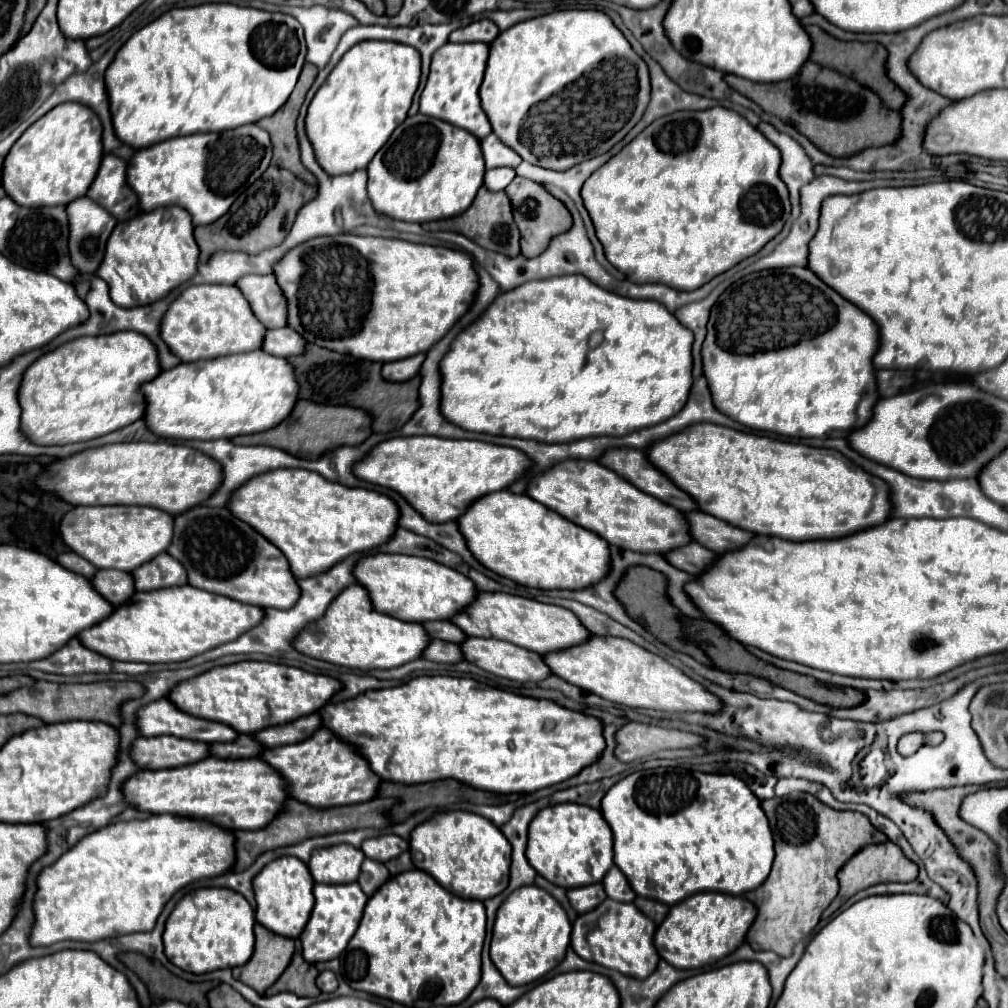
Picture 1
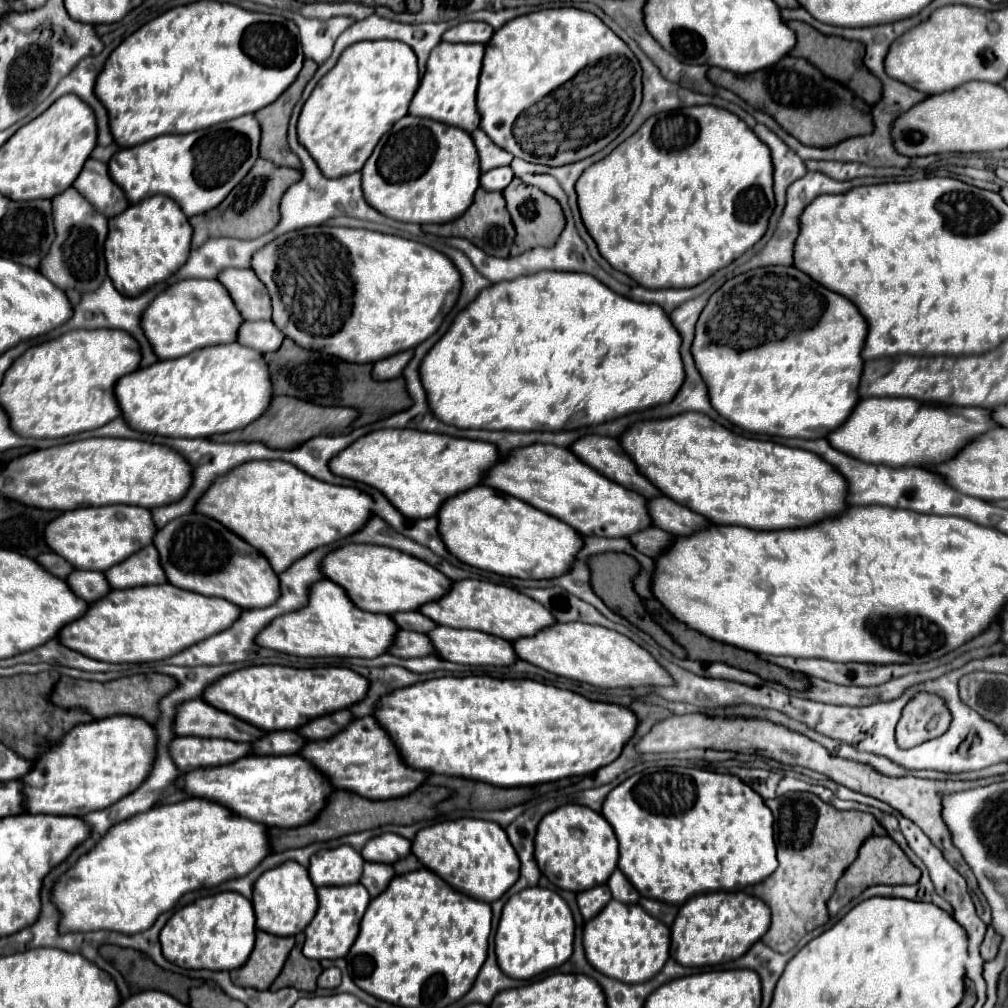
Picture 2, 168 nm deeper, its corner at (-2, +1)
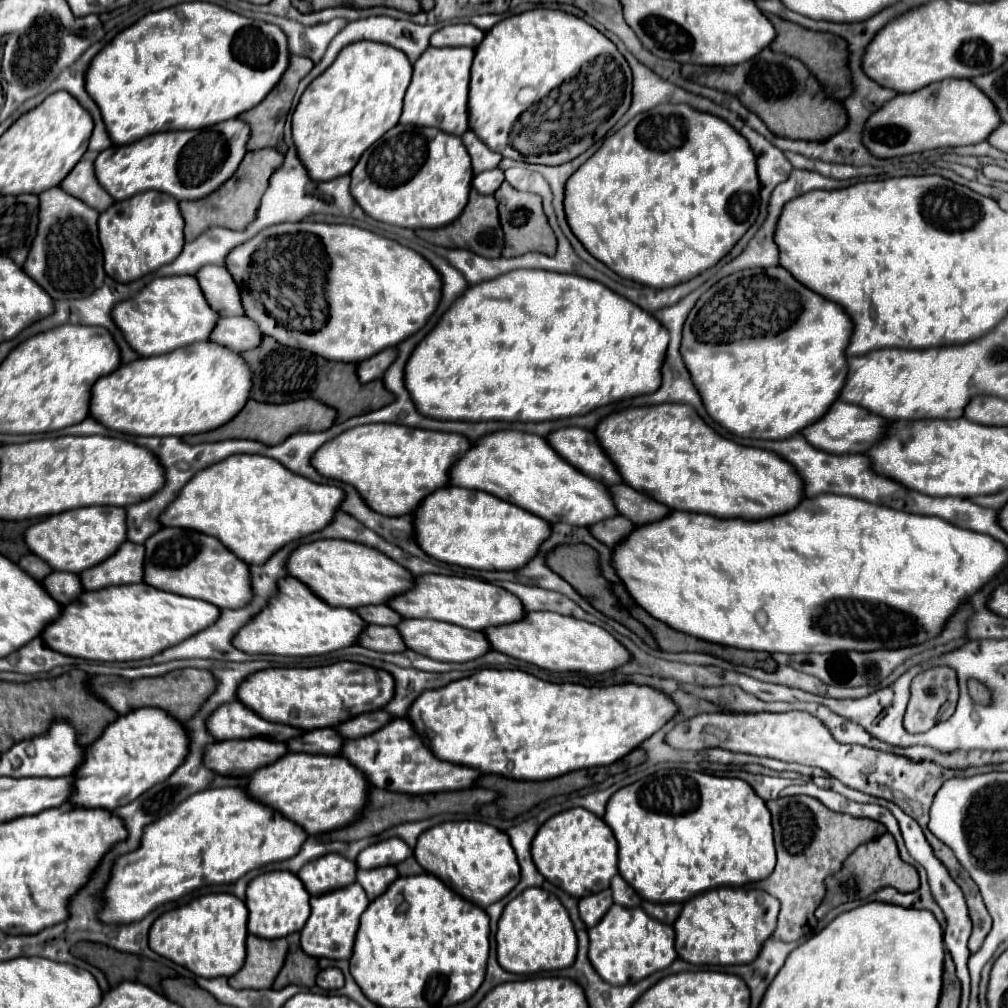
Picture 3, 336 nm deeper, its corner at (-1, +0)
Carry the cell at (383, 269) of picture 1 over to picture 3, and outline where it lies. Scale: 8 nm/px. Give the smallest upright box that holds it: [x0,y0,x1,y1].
[226,222,442,364]

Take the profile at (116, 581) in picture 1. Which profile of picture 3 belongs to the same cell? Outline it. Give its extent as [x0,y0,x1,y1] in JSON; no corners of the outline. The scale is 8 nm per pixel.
[42,572,84,606]

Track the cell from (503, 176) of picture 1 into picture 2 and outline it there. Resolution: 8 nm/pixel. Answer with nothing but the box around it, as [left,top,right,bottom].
[481,167,513,191]

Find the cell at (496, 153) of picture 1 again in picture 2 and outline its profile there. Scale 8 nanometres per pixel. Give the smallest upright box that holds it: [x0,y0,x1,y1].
[471,129,513,173]

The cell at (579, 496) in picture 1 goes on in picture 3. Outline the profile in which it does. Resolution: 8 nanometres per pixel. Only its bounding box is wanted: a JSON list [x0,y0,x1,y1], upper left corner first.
[450,432,620,528]

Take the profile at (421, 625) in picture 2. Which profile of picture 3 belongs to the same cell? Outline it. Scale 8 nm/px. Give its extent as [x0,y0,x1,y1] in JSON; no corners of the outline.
[358,606,404,626]

